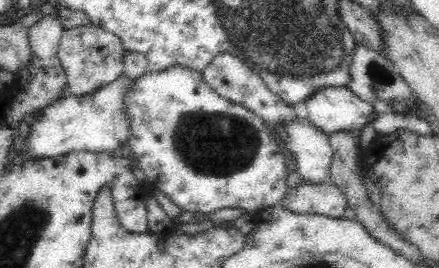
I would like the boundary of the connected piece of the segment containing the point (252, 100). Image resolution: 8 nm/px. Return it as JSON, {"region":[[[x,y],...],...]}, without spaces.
{"region":[[[225,52],[212,59],[212,62],[203,70],[203,78],[206,84],[219,97],[232,101],[235,105],[246,106],[246,109],[258,114],[269,127],[287,124],[298,119],[294,108],[286,102],[282,102],[266,86],[265,81],[242,59]]]}

